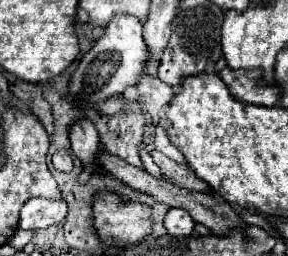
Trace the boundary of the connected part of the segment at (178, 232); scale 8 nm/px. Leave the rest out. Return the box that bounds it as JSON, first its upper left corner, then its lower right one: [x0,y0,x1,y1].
[165,209,195,237]

